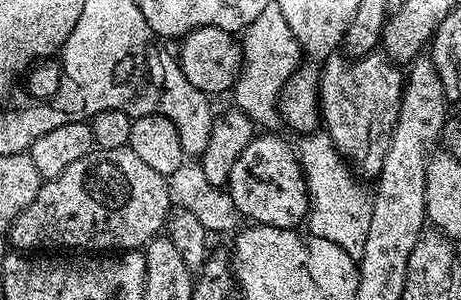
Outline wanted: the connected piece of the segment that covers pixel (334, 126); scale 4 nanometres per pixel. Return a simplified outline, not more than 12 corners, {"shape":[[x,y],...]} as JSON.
{"shape":[[335,52],[319,117],[358,178],[376,179],[401,110],[384,52]]}

